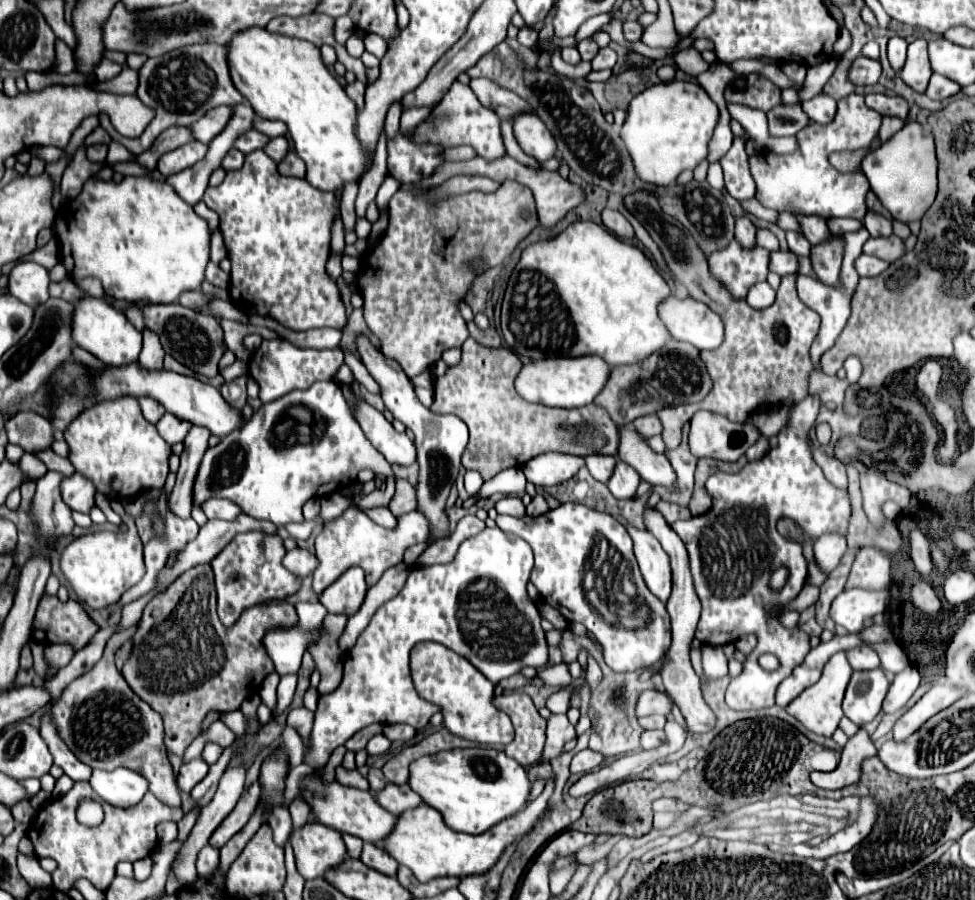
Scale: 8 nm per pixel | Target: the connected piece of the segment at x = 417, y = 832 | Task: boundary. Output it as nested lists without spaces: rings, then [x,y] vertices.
[[[551,776],[547,786],[543,788],[541,796],[537,800],[533,800],[531,804],[527,804],[527,808],[523,812],[501,820],[497,826],[489,828],[483,834],[455,832],[449,826],[445,826],[443,818],[437,810],[433,810],[427,804],[421,804],[413,810],[405,810],[397,818],[393,832],[383,840],[383,848],[399,864],[407,866],[419,882],[429,882],[429,880],[439,878],[439,876],[459,876],[459,878],[463,878],[463,876],[471,876],[471,874],[483,874],[499,860],[503,850],[515,838],[519,838],[521,834],[527,834],[533,828],[539,814],[545,810],[547,802],[553,794],[553,788],[555,788],[555,778]]]

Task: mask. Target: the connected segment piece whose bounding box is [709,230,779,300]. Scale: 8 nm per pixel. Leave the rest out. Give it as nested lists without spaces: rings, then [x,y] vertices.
[[[769,230],[757,232],[757,244],[761,248],[755,246],[753,250],[741,250],[733,240],[725,250],[709,256],[709,272],[737,300],[745,298],[753,284],[767,280],[769,250],[779,248],[777,238]]]

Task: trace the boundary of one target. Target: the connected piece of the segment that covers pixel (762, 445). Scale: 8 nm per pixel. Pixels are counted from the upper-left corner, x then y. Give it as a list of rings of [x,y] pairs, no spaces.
[[[761,436],[745,454],[747,454],[749,462],[753,462],[753,460],[757,460],[757,458],[763,458],[763,456],[767,454],[767,450],[769,450],[769,440],[767,440],[765,436]]]

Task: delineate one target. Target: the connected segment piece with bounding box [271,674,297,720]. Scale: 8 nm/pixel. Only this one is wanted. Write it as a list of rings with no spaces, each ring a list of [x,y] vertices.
[[[289,674],[289,676],[281,676],[281,682],[279,682],[279,688],[277,688],[277,706],[271,714],[271,720],[275,720],[279,714],[283,714],[291,700],[293,700],[293,694],[295,694],[295,684],[297,684],[297,676],[295,674]]]

